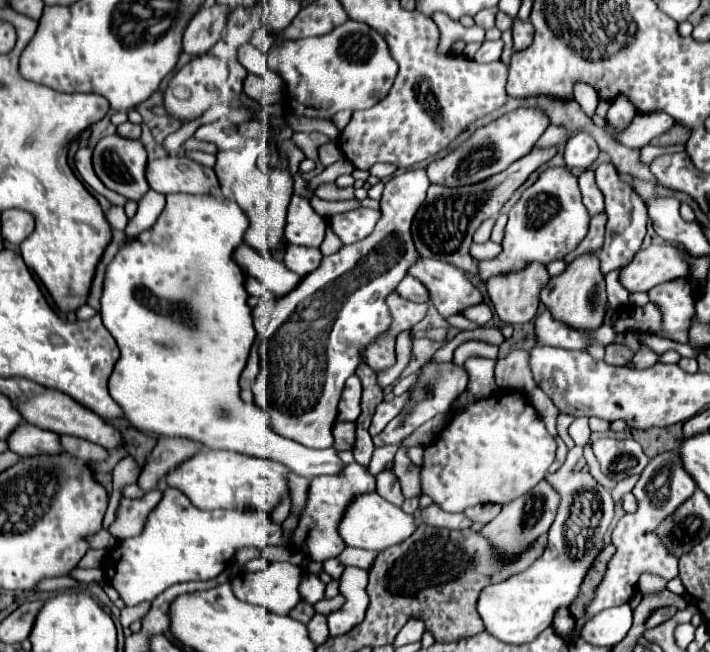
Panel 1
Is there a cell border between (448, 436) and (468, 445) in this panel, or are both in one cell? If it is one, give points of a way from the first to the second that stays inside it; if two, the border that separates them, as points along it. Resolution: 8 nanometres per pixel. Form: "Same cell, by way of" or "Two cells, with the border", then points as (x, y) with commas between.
Same cell, by way of (462, 434)

